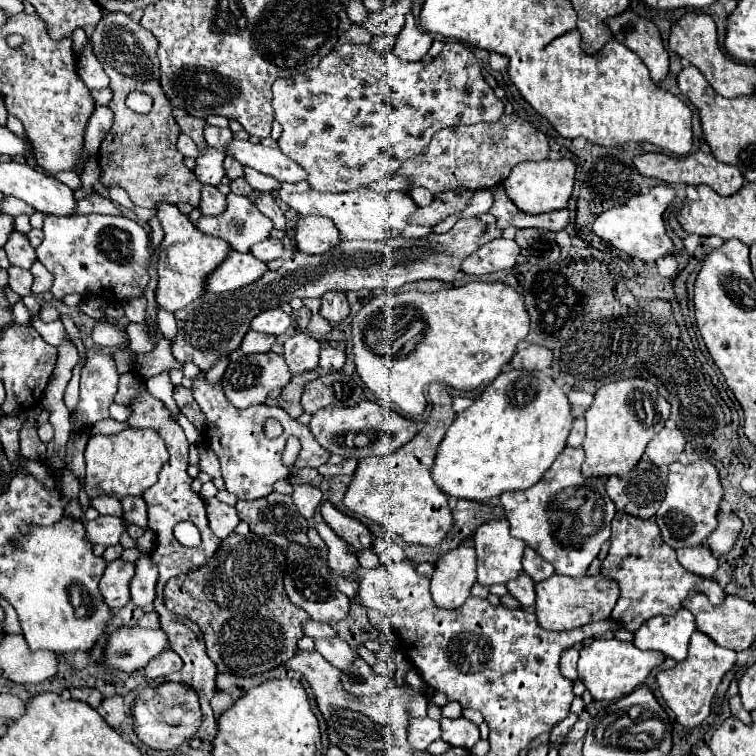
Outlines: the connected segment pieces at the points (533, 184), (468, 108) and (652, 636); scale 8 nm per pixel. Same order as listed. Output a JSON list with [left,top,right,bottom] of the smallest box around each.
[[503,159,575,213],[273,41,503,193],[633,609,695,661]]

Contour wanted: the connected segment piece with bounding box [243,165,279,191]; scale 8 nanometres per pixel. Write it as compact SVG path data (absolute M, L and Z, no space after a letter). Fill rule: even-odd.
M243 165L243 171L245 171L245 181L253 187L253 189L259 189L259 191L273 191L273 189L279 189L279 183L269 177L269 175L263 175L251 167L245 167Z

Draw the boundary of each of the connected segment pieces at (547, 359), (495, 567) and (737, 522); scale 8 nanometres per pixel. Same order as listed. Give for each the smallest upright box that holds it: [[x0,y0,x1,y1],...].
[[511,345,553,369],[475,519,523,587],[707,513,741,555]]

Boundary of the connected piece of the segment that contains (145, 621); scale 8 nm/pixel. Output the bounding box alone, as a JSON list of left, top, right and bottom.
[137,609,161,629]

